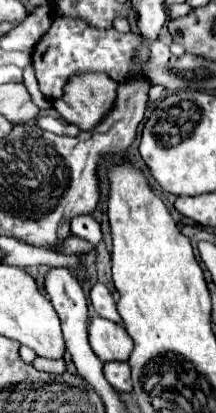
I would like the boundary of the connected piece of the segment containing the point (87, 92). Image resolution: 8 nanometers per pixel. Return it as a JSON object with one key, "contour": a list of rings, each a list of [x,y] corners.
{"contour":[[[78,74],[66,84],[64,96],[54,100],[52,106],[58,110],[58,114],[66,122],[76,124],[80,130],[94,130],[94,126],[98,126],[106,118],[106,114],[110,114],[110,110],[114,110],[116,88],[118,88],[118,84],[112,78],[108,78],[106,74]]]}

